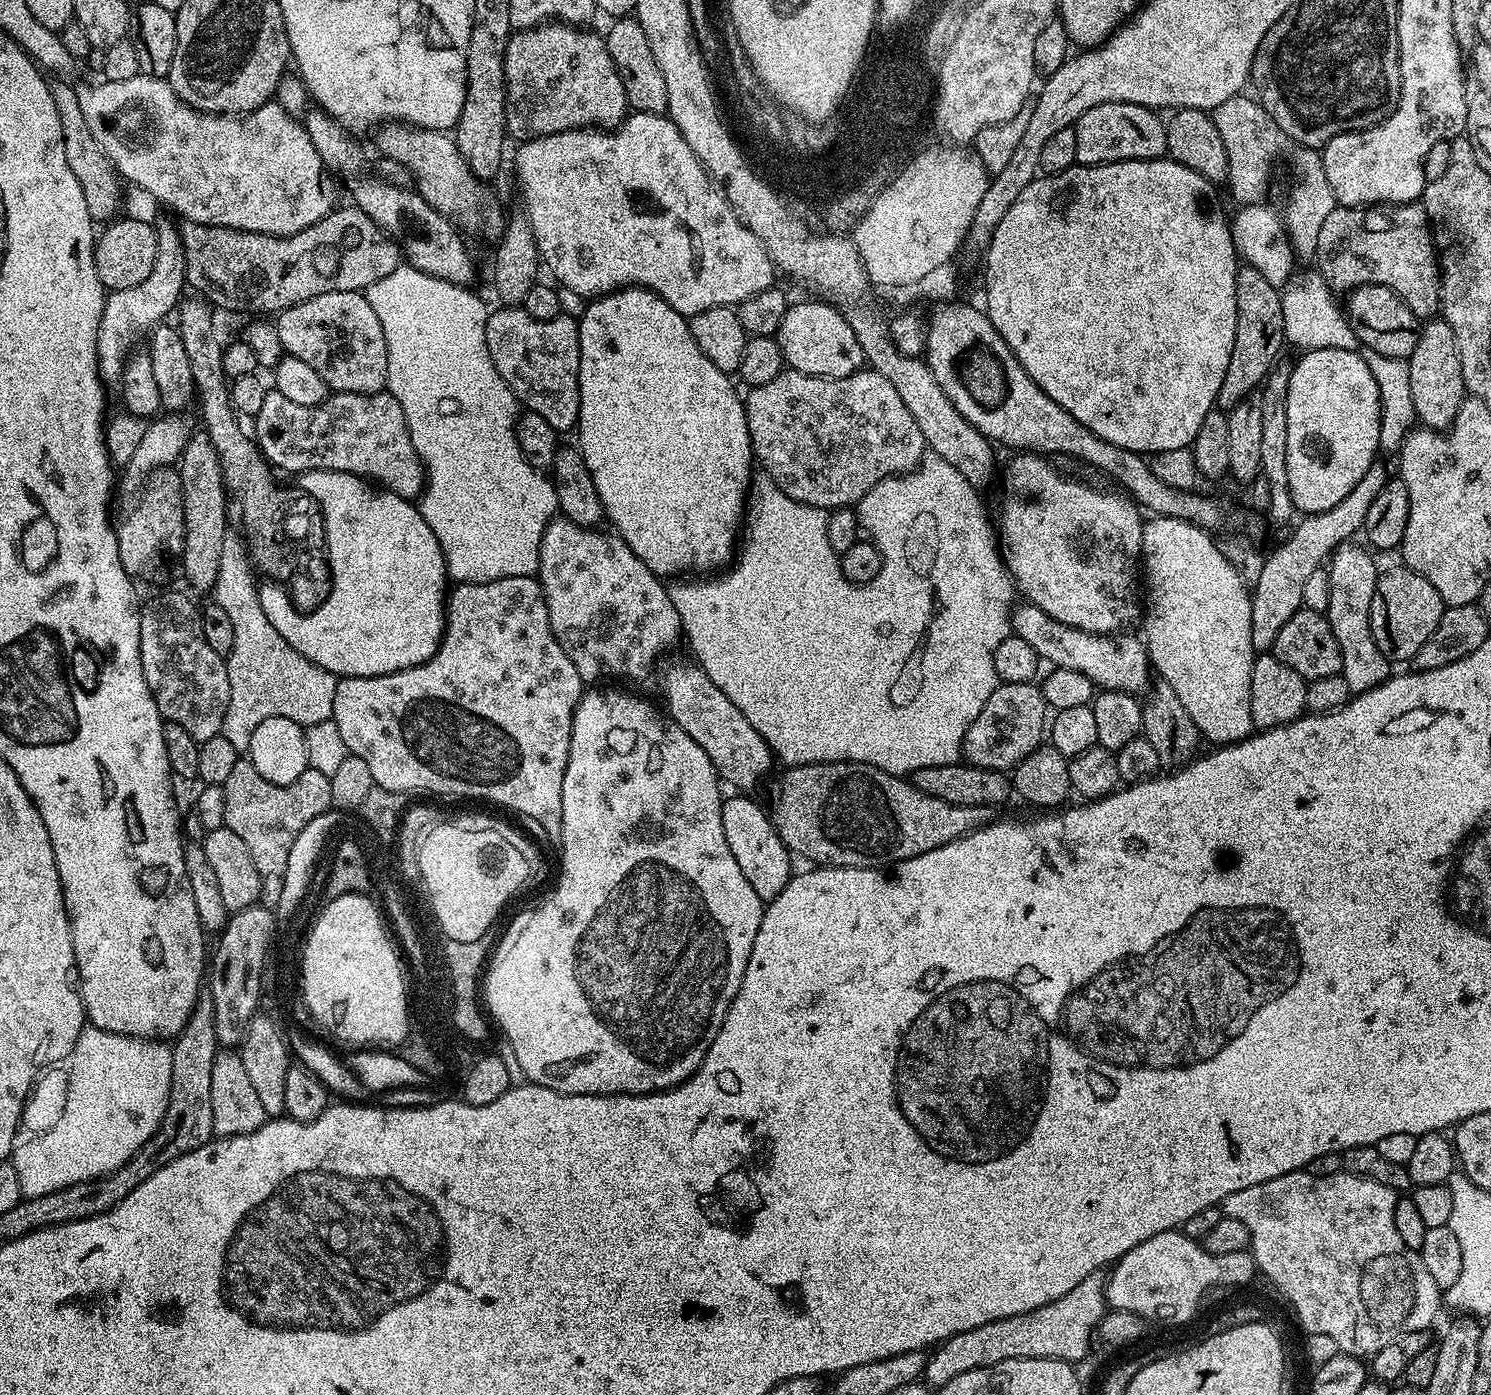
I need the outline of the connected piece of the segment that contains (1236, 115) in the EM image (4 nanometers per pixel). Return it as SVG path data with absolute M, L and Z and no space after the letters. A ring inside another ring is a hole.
M1241 94L1222 102L1212 113L1212 121L1222 134L1228 158L1227 187L1232 187L1232 196L1241 200L1241 205L1259 204L1268 192L1268 179L1272 176L1272 163L1284 152L1284 131L1272 120L1270 113L1260 105L1259 99Z

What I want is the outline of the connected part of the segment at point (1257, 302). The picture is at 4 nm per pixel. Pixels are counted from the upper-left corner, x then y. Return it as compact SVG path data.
M1241 267L1236 273L1236 297L1238 298L1238 322L1234 334L1234 350L1230 354L1230 366L1226 370L1224 385L1220 391L1226 401L1240 400L1259 389L1273 371L1280 347L1285 347L1282 322L1281 289L1275 288L1256 268Z

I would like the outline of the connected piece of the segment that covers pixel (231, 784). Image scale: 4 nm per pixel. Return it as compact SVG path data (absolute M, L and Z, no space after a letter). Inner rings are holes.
M240 758L222 787L226 798L224 827L234 830L246 842L250 858L258 866L263 895L275 897L286 874L294 840L314 818L333 807L332 781L321 770L308 767L289 785L275 785L262 778L248 758Z

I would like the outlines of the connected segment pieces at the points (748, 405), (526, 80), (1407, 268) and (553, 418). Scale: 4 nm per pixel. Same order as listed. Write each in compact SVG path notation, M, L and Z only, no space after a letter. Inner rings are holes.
M785 370L778 374L778 378L773 378L770 382L766 382L757 388L749 387L747 391L748 396L746 392L746 399L744 400L744 413L748 423L748 433L750 434L755 463L759 467L761 464L764 467L763 475L767 479L773 480L782 490L785 497L794 498L794 502L802 502L806 506L814 506L825 510L859 505L860 499L879 480L884 480L893 474L911 472L926 455L926 445L922 438L922 430L918 430L918 422L914 422L913 416L910 415L910 410L906 410L906 402L902 402L902 398L898 395L898 390L894 390L894 386L890 386L890 382L886 382L886 378L882 378L882 374L877 372L861 370L850 374L846 378L832 380L829 376L807 376L801 372Z
M549 22L540 24L537 28L525 28L513 31L508 37L506 54L504 55L504 126L509 137L512 136L516 142L525 140L537 140L550 134L558 134L566 128L590 128L593 130L611 130L619 128L620 123L629 115L628 99L626 98L626 86L622 86L622 78L610 58L607 46L604 45L604 36L588 32L592 30L581 30L579 27L562 24L559 22Z
M1415 203L1399 206L1376 206L1369 210L1363 208L1337 208L1326 218L1322 231L1318 233L1318 250L1314 257L1315 267L1322 279L1331 286L1333 293L1351 293L1361 284L1386 286L1410 306L1414 315L1432 318L1441 311L1440 307L1440 265L1436 246L1432 238L1432 226L1422 206Z
M497 307L487 318L486 346L490 350L491 361L504 381L512 382L525 394L550 394L555 399L554 406L545 411L547 421L557 433L564 434L577 427L580 418L580 330L575 317L558 315L550 320L533 319L522 307Z

